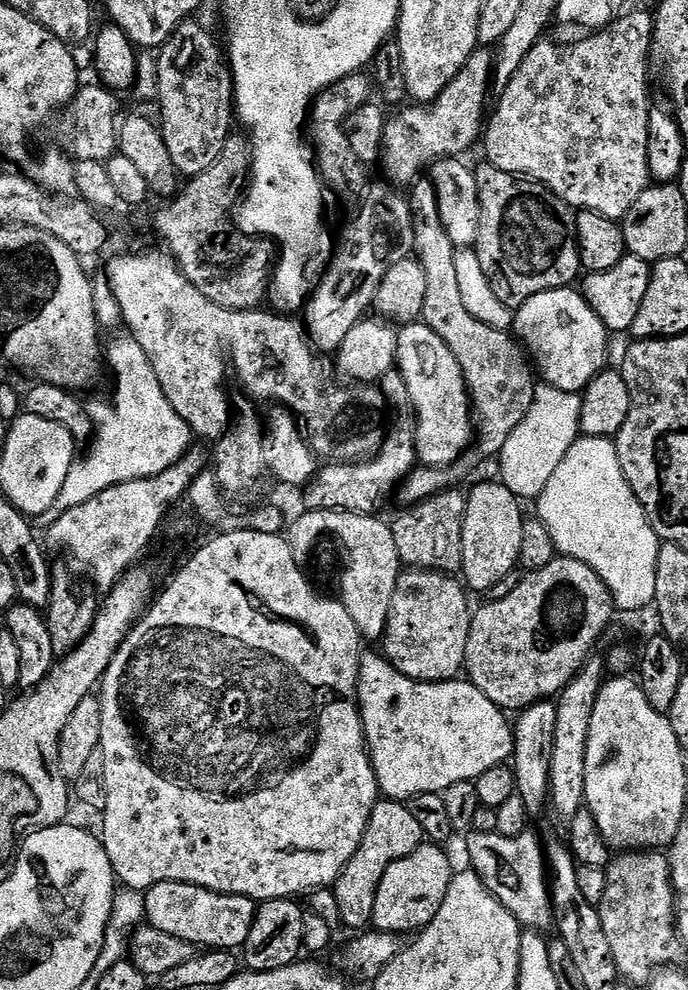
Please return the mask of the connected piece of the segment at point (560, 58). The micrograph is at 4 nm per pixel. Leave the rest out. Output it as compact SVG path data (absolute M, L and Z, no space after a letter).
M625 11L617 15L611 24L604 28L593 31L585 40L576 40L573 44L568 44L565 48L559 48L554 41L549 38L542 38L526 54L522 66L510 78L508 85L499 93L500 101L496 104L496 109L491 109L486 120L486 127L482 132L482 145L487 163L493 164L498 170L509 172L515 176L526 176L529 180L536 180L539 184L545 184L559 200L564 201L573 210L585 210L597 212L606 218L620 222L624 215L630 210L634 198L642 194L650 186L648 175L648 159L646 158L646 138L648 137L648 68L650 69L650 53L652 50L652 26L654 16L651 11L632 12Z

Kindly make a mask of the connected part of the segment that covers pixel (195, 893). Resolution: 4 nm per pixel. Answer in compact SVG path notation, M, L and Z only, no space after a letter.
M177 880L158 882L143 895L144 914L151 927L174 934L174 938L182 938L204 950L243 949L258 907L257 901L245 896L222 894Z

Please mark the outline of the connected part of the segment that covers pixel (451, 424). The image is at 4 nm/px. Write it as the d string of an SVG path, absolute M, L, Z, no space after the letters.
M408 322L396 334L396 362L402 378L406 378L406 390L410 390L410 402L416 411L416 454L425 465L444 466L464 443L471 441L474 436L474 417L472 402L468 399L468 387L462 374L462 366L458 366L458 358L423 322Z

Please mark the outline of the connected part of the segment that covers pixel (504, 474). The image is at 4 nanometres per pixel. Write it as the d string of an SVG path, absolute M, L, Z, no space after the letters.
M543 383L533 391L530 410L526 410L522 422L506 438L506 446L502 446L498 457L499 479L521 501L535 501L546 490L550 474L558 470L558 462L566 458L566 450L580 435L580 396Z

